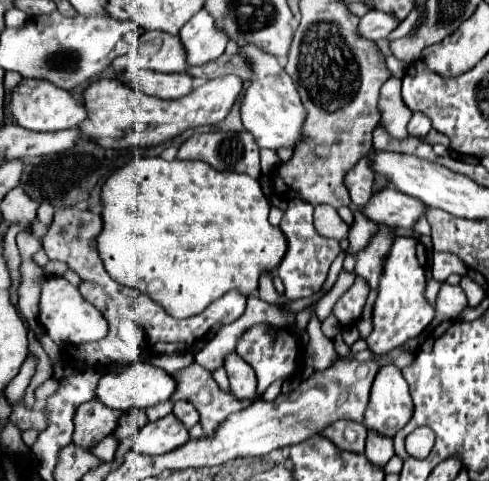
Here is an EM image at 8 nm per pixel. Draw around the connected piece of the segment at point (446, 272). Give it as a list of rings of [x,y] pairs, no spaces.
[[[433,253],[432,256],[432,277],[439,282],[444,282],[451,274],[464,276],[468,268],[458,257],[452,257],[448,253]]]

